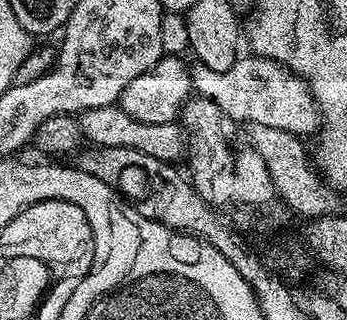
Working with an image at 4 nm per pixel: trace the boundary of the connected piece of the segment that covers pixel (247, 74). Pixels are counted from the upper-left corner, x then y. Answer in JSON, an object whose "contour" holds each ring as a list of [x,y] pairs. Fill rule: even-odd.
{"contour":[[[243,54],[224,72],[209,70],[209,66],[198,62],[192,63],[190,70],[192,89],[213,101],[232,122],[240,120],[243,126],[273,126],[273,130],[292,132],[300,138],[307,138],[310,132],[318,133],[321,127],[319,107],[315,105],[311,87],[275,60]]]}

